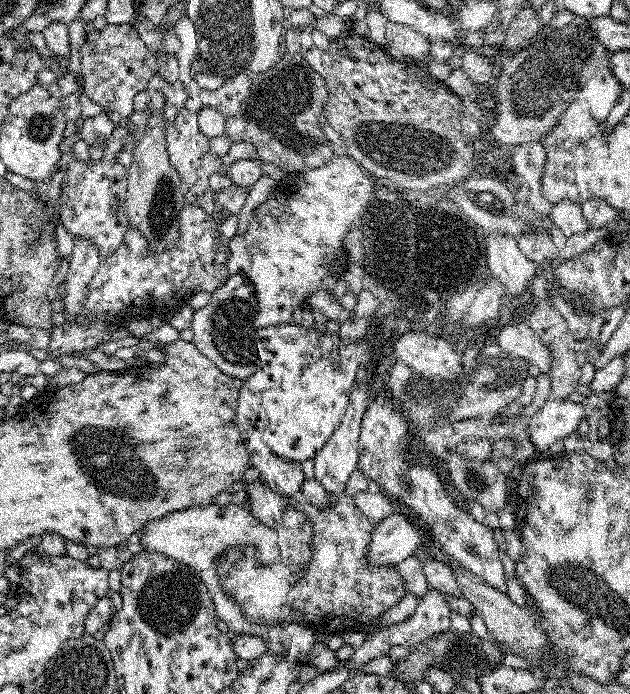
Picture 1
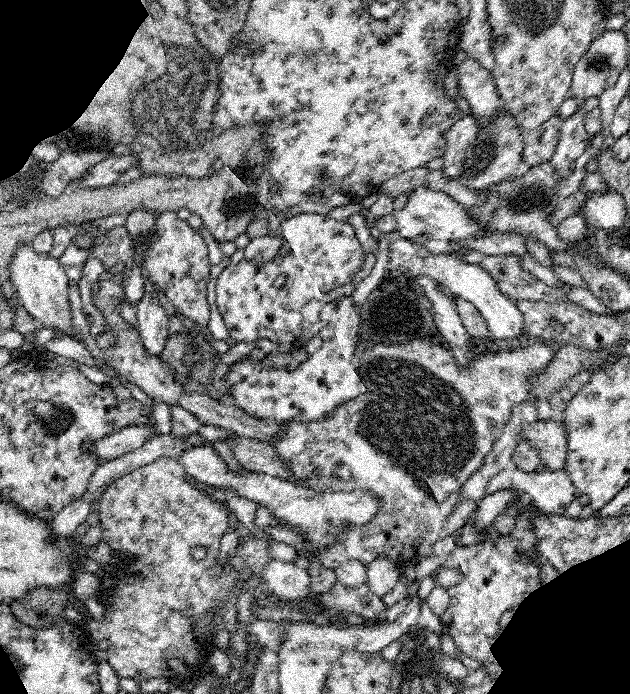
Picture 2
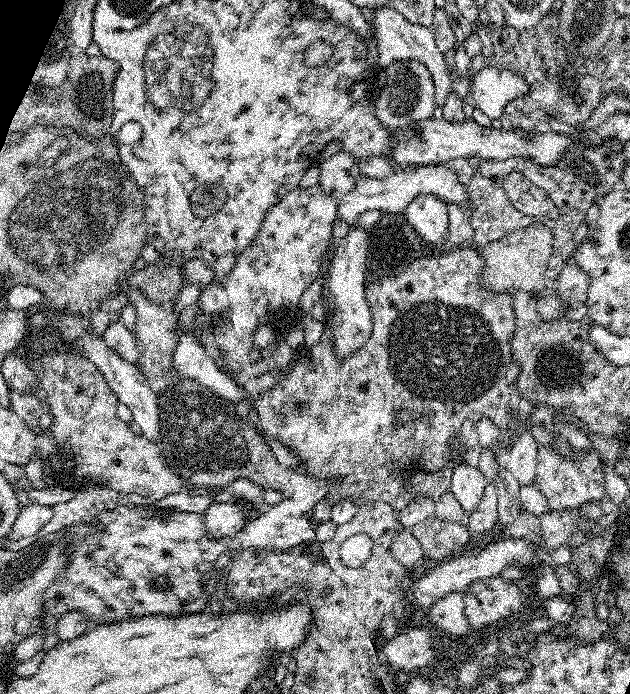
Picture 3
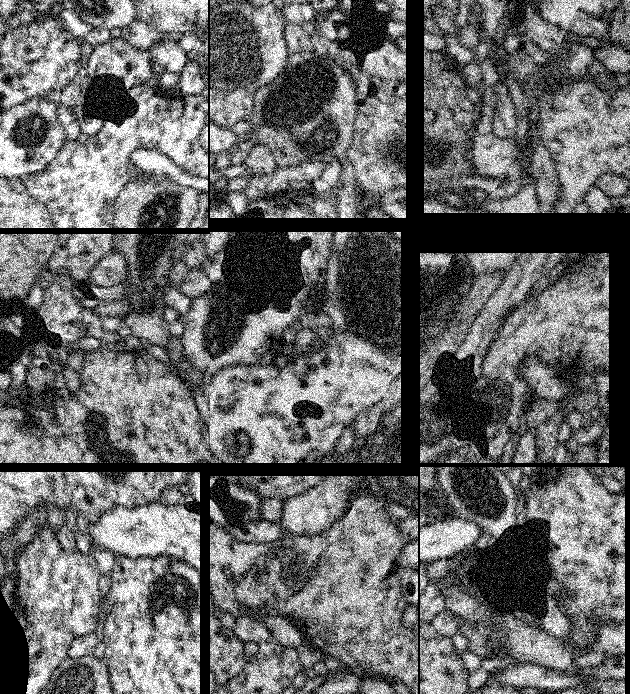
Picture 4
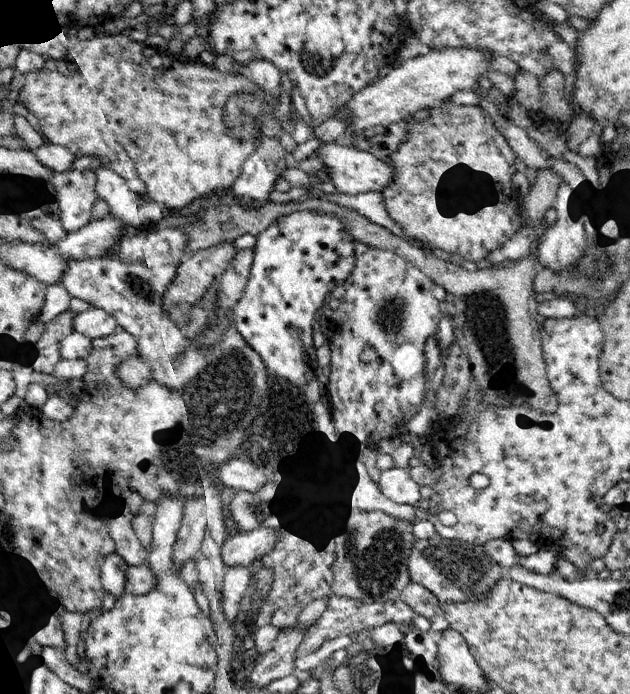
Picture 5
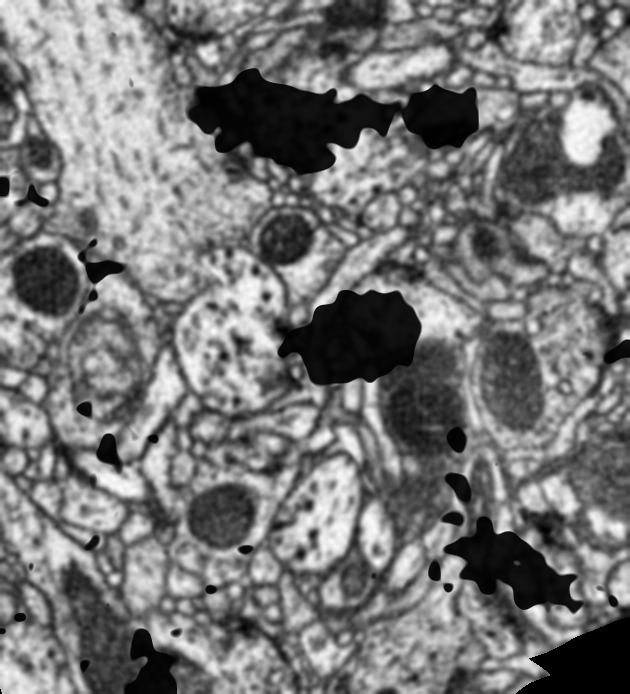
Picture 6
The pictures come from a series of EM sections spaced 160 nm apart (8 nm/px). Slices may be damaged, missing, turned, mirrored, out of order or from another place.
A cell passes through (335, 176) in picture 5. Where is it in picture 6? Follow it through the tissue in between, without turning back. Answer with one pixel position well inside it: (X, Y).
(166, 387)

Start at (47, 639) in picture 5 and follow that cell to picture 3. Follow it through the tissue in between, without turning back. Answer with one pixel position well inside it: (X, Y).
(555, 365)

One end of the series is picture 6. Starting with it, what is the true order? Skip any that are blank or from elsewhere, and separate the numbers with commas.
6, 1, 4, 5, 2, 3

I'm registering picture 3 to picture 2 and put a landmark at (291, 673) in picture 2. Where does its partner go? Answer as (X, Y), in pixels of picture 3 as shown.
(435, 622)

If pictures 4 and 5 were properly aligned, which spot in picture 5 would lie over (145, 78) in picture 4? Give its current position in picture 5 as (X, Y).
(570, 545)

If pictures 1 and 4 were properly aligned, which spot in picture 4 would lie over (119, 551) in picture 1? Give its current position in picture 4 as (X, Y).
(114, 551)

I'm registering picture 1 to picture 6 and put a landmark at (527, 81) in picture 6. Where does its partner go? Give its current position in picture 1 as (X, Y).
(147, 78)

